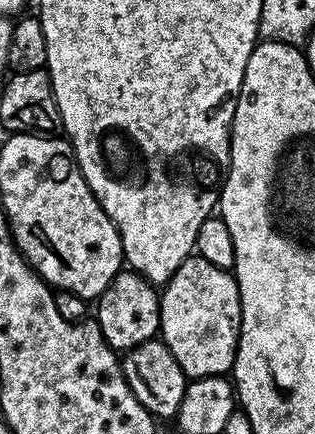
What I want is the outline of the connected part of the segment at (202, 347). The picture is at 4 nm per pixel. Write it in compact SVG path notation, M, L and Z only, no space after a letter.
M195 253L188 256L182 265L170 277L168 283L163 284L159 292L160 297L160 330L159 338L174 353L174 361L184 370L189 380L205 379L215 375L227 376L232 369L232 362L236 359L236 342L240 336L240 290L236 284L236 276L232 271L223 271L210 261Z

